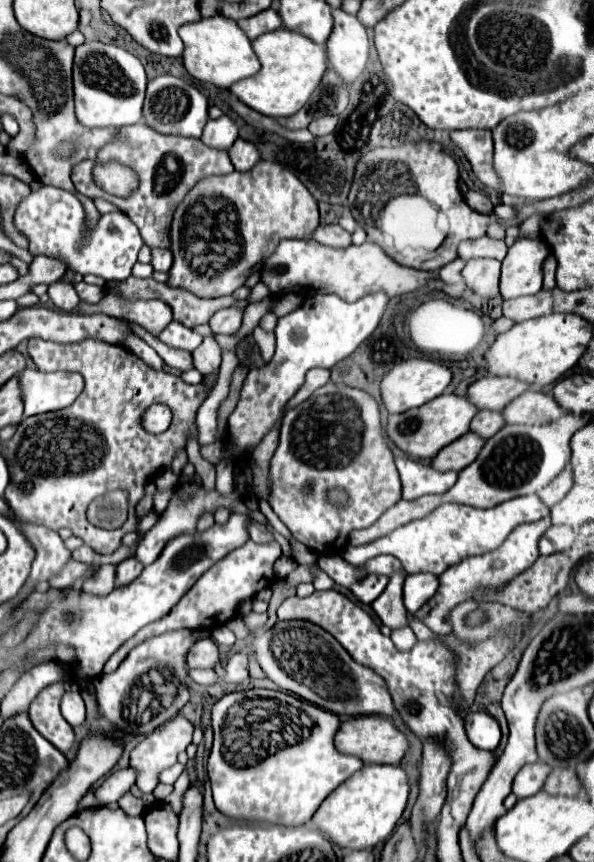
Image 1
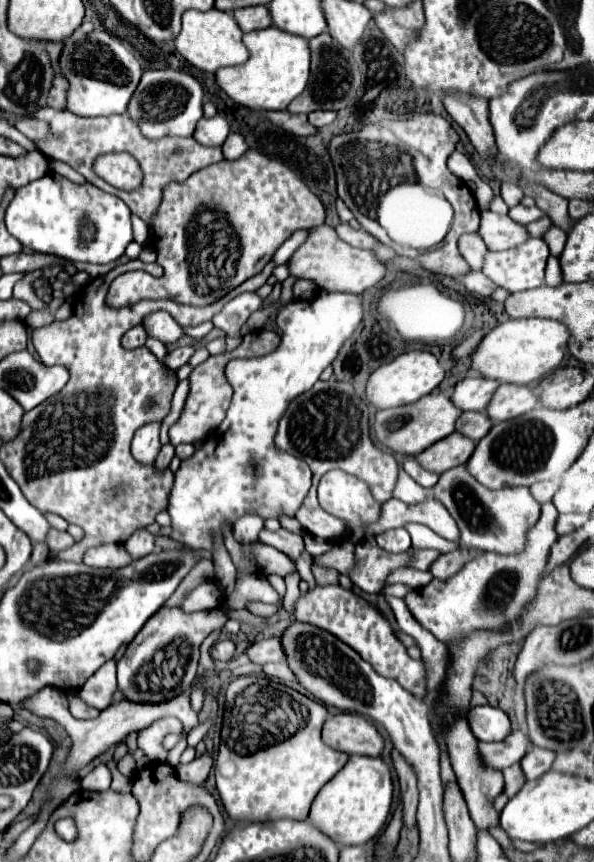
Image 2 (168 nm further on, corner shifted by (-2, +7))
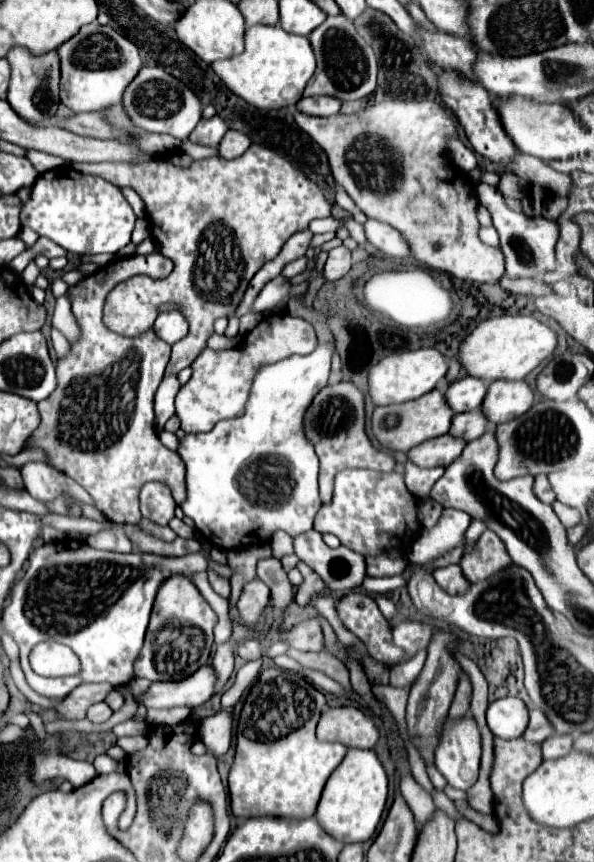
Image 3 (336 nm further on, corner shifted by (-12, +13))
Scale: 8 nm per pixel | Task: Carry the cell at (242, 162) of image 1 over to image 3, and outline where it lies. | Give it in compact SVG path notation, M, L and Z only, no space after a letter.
M227 130L221 144L217 146L217 150L219 150L221 158L229 160L229 158L241 156L249 146L251 146L251 140L245 134L241 134L237 130Z

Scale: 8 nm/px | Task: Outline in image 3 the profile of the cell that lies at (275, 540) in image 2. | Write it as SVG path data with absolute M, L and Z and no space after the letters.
M317 530L299 534L295 540L295 554L309 564L329 590L355 590L361 586L365 572L365 556L339 546L329 548Z

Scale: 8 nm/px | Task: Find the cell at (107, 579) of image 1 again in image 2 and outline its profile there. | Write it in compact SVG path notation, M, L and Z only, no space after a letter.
M107 544L107 546L97 546L85 552L83 562L91 568L125 568L131 564L131 558L127 550L119 544Z

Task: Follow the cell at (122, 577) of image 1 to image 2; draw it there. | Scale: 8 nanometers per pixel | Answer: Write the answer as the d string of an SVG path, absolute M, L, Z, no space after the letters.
M143 528L137 530L137 532L125 542L125 550L129 552L129 556L131 556L133 560L139 560L139 558L151 554L153 548L155 548L155 538L153 538L153 534L149 534L149 532L143 530Z

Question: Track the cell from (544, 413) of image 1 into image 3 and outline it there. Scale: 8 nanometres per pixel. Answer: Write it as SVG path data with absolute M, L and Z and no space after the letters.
M495 380L487 386L487 396L481 410L485 410L485 418L497 426L501 422L519 418L531 406L533 390L525 380Z

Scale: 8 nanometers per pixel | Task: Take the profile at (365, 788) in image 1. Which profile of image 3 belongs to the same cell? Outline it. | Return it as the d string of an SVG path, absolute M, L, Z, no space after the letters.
M349 748L333 778L325 784L315 818L321 826L343 844L365 842L373 836L387 802L387 774L373 750Z

